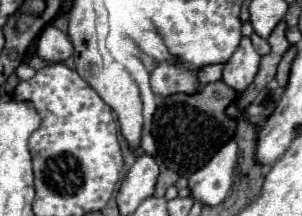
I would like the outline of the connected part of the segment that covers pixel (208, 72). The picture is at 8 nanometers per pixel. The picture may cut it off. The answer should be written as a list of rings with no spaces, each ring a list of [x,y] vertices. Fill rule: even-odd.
[[[208,65],[204,69],[200,69],[200,83],[214,83],[220,81],[220,73],[222,73],[224,65]]]

